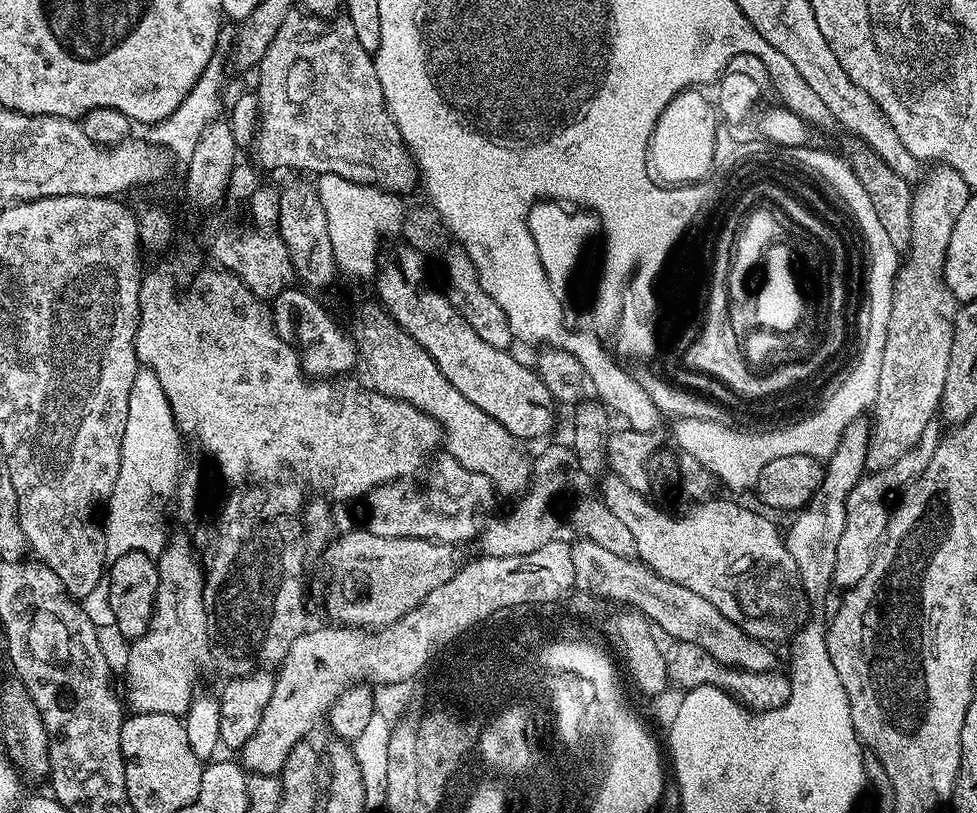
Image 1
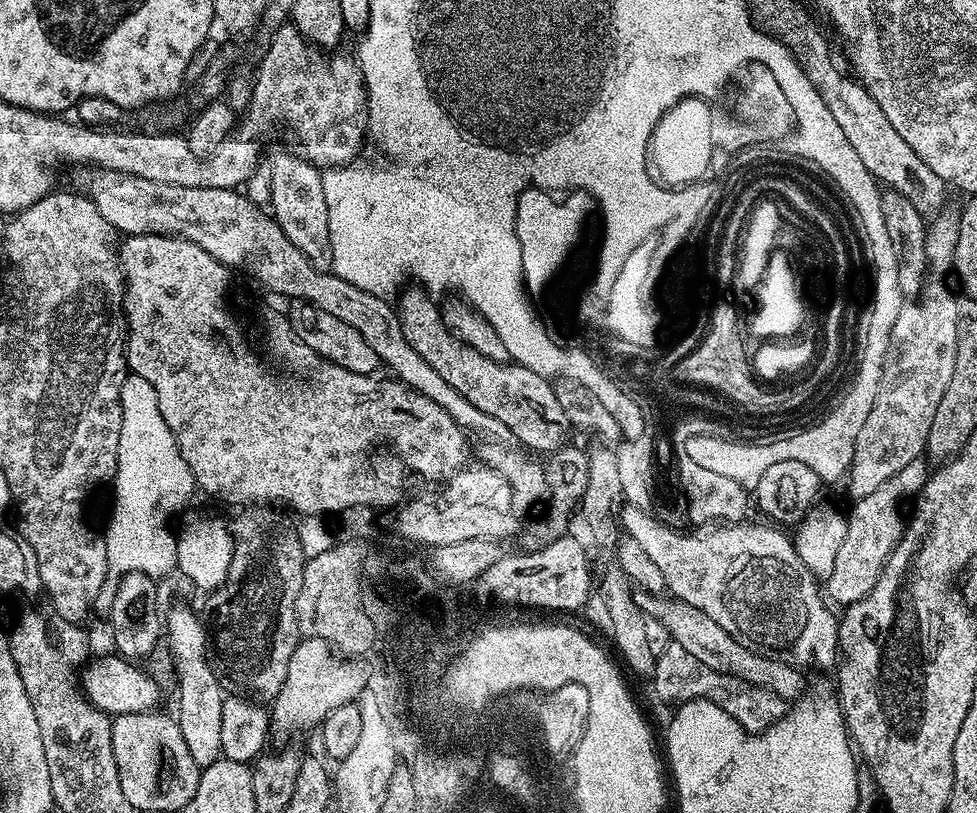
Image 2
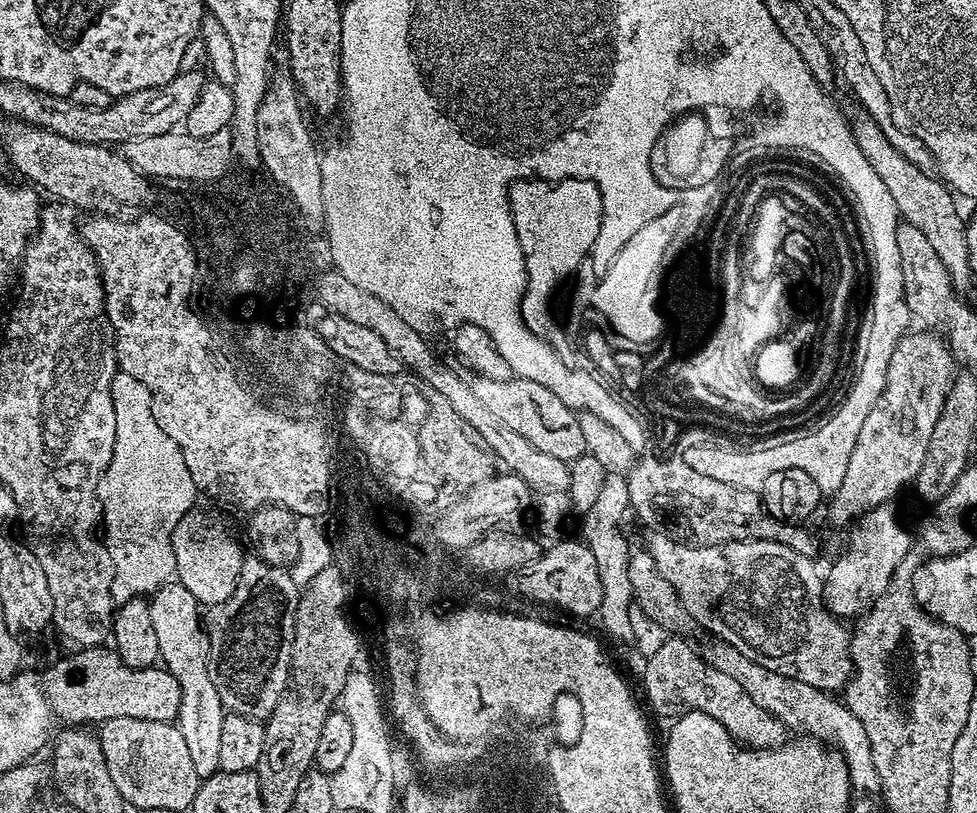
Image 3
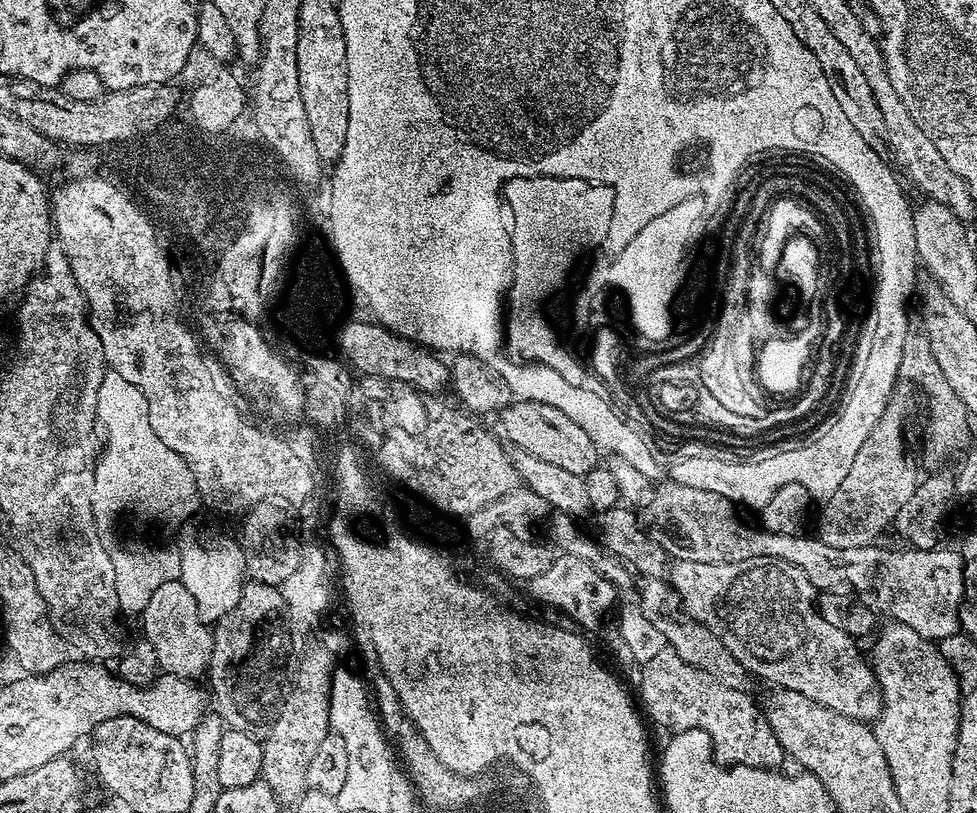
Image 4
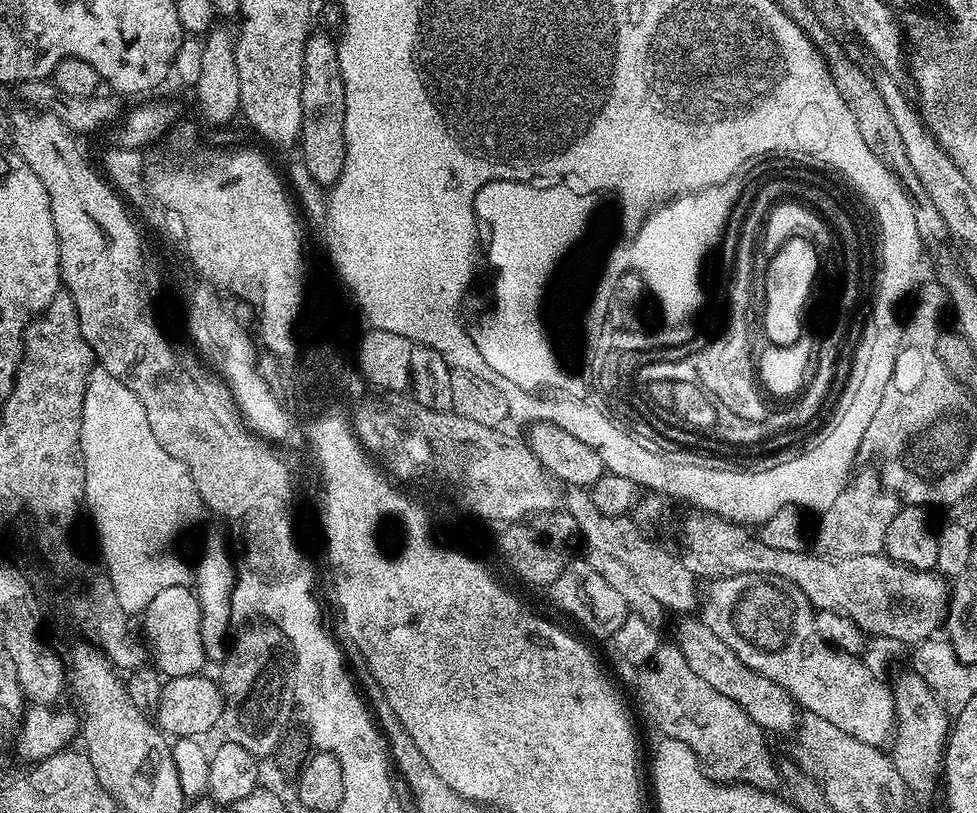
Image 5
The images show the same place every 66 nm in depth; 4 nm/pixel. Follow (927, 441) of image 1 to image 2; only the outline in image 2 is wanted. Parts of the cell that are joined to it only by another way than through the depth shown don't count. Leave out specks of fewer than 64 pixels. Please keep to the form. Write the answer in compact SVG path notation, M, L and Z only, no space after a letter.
M924 458L915 460L910 462L910 466L898 470L894 478L888 478L886 482L882 482L878 490L859 497L853 503L856 505L853 506L852 513L849 511L846 516L848 520L846 538L839 547L834 570L826 580L827 595L829 597L832 595L840 606L858 602L866 598L870 590L874 590L874 582L878 582L890 554L904 536L906 516L905 513L900 513L900 503L903 502L904 496L915 497L920 489L926 486L929 475L929 461Z

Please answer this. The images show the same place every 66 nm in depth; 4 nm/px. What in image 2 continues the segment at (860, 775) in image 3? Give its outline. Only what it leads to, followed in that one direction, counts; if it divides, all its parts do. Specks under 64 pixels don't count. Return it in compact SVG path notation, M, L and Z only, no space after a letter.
M714 618L704 620L706 626L694 626L694 624L667 624L670 626L669 634L675 643L686 650L693 661L705 664L712 672L717 672L720 676L732 676L733 681L745 680L747 684L753 684L759 688L770 690L778 694L782 699L792 702L805 695L804 675L801 669L786 662L778 662L774 658L766 658L746 646L742 646Z

